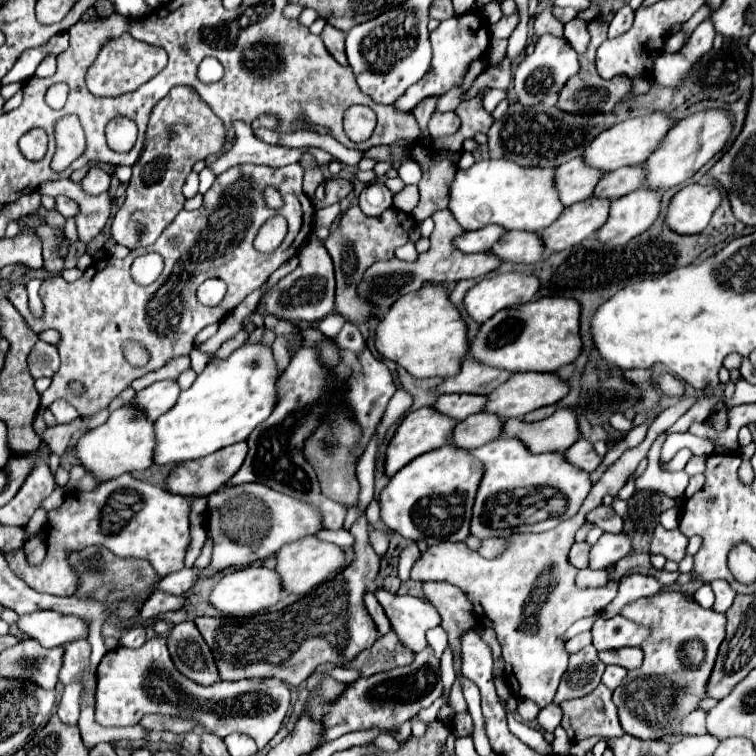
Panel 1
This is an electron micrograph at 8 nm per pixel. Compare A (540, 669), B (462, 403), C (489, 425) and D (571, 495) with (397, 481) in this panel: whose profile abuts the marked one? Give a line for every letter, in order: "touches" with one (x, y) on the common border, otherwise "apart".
A: touches (447, 540)
B: apart
C: touches (458, 447)
D: touches (476, 490)

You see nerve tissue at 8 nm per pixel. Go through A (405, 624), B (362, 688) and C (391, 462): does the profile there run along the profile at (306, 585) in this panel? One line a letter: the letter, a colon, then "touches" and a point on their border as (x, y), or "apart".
A: apart
B: apart
C: apart

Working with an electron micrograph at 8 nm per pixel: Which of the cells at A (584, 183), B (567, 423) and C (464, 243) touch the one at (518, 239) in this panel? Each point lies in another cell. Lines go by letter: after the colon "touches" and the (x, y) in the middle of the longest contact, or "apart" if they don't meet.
A: apart
B: apart
C: touches (497, 240)

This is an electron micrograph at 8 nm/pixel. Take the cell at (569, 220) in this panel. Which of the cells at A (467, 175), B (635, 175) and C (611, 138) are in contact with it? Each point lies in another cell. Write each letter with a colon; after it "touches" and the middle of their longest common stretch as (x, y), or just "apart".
A: touches (554, 221)
B: touches (601, 197)
C: apart

